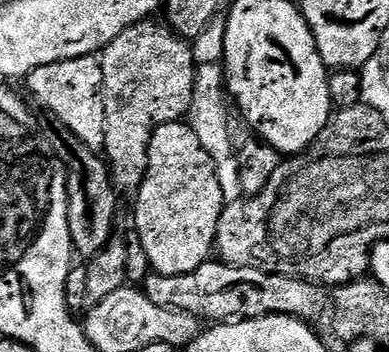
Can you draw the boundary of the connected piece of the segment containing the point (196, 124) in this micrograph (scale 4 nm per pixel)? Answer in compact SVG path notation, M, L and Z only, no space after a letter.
M216 62L210 65L197 66L194 81L194 92L191 95L190 107L186 124L194 131L198 138L198 143L202 144L206 153L210 155L216 165L219 187L222 190L223 201L225 204L238 202L243 198L241 191L241 179L238 175L238 163L232 154L232 148L228 143L228 96L224 84L223 66Z

